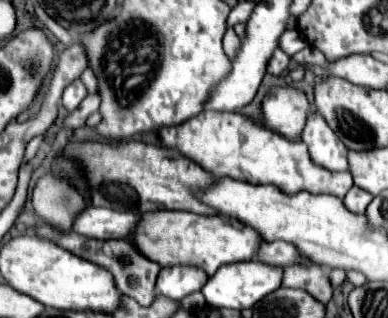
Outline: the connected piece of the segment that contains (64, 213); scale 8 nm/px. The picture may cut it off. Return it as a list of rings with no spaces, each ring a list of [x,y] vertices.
[[[44,176],[34,188],[32,204],[44,222],[60,230],[70,230],[74,218],[84,210],[84,196],[68,182]]]

